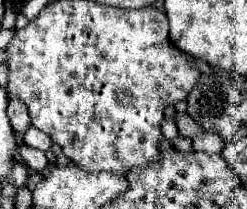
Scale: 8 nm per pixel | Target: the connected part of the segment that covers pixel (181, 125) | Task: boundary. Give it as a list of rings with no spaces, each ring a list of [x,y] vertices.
[[[177,112],[175,124],[179,128],[179,134],[187,136],[187,138],[193,138],[193,136],[197,136],[197,132],[201,132],[201,126],[187,112]]]

